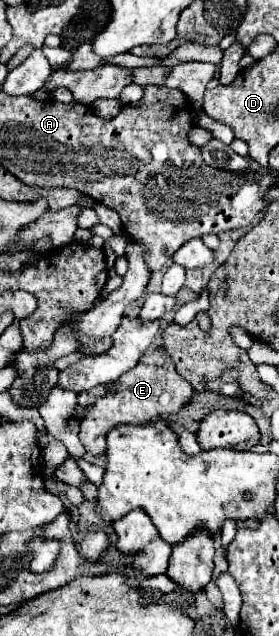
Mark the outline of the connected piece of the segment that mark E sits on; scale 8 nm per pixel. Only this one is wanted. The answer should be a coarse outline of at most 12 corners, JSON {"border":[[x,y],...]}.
{"border":[[166,348],[78,394],[80,442],[104,454],[106,430],[178,412],[194,390]]}

